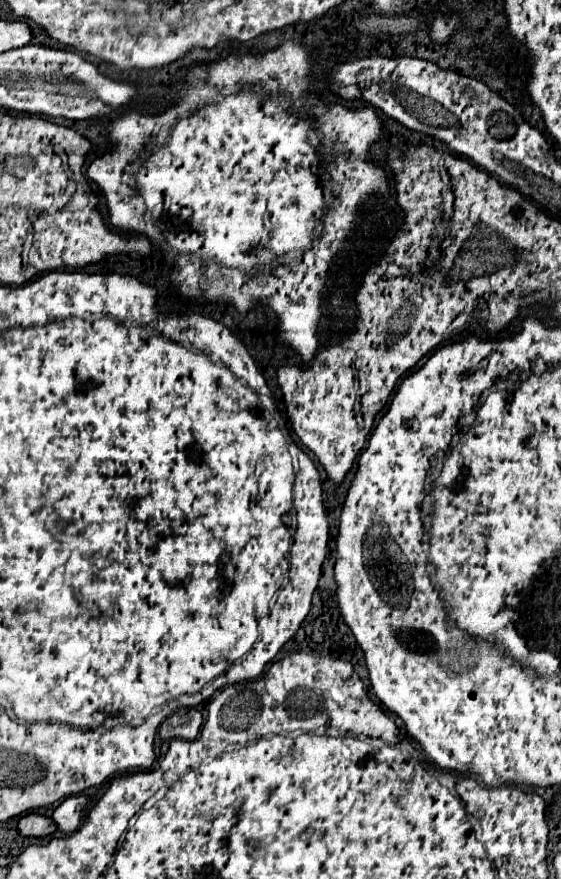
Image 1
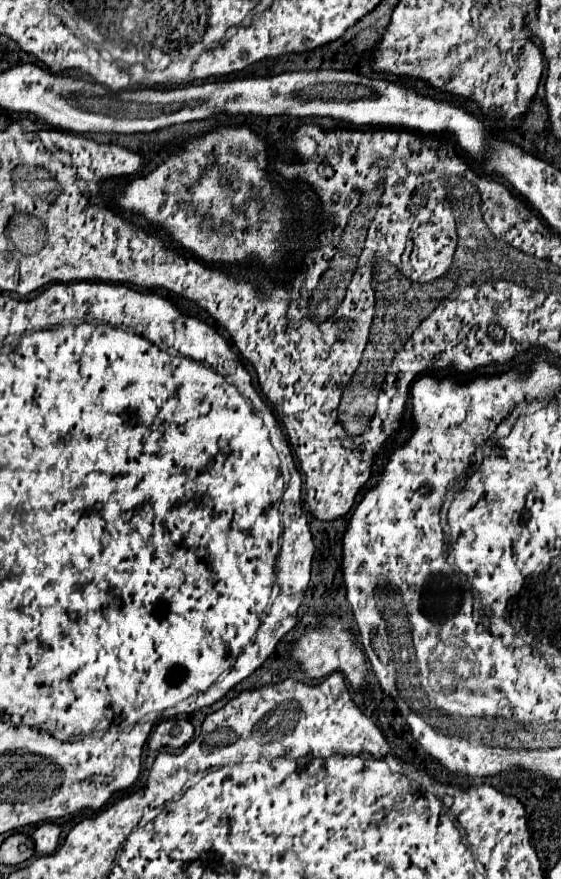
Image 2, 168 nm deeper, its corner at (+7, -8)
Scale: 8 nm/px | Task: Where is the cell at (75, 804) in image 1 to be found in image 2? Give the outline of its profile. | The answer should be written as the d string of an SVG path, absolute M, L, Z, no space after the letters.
M45 822L45 824L41 824L41 826L33 832L35 852L41 852L41 854L51 854L51 852L55 852L55 848L57 848L57 844L59 844L59 836L61 836L61 826L57 826L55 822Z

